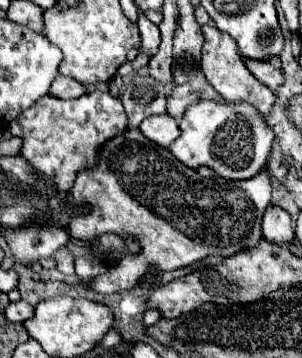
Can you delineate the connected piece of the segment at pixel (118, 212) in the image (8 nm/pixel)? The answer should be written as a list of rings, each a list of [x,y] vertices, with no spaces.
[[[126,129],[122,135],[108,139],[98,151],[98,163],[94,167],[86,167],[76,175],[72,185],[74,203],[90,203],[92,213],[82,217],[74,217],[68,223],[70,235],[76,239],[100,237],[104,233],[116,233],[122,239],[136,239],[140,243],[140,253],[124,255],[114,269],[108,269],[104,275],[94,279],[94,289],[104,295],[120,293],[124,295],[130,291],[140,275],[146,273],[146,267],[156,265],[160,271],[174,271],[186,265],[192,265],[206,257],[222,257],[228,259],[238,251],[256,247],[262,239],[262,215],[272,199],[272,185],[270,173],[264,167],[258,175],[244,181],[230,181],[230,179],[212,179],[202,177],[198,171],[186,167],[168,149],[158,143],[146,139],[138,129]]]

